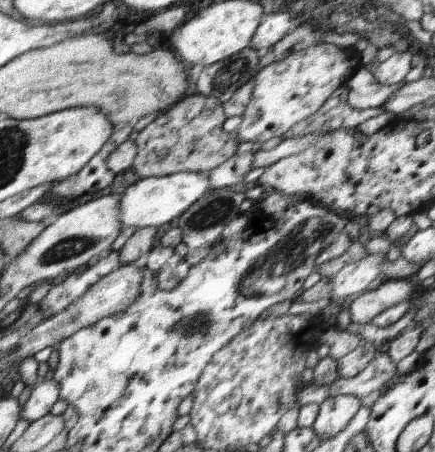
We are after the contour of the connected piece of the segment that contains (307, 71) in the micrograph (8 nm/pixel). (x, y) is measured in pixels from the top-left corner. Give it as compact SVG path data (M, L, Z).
M326 42L317 43L310 48L293 53L281 61L266 65L253 77L255 87L250 102L241 115L242 122L236 130L239 143L252 141L257 147L271 138L283 136L298 121L313 115L325 103L329 95L345 85L346 81L361 67L363 67L361 55L356 53L353 47L341 47Z

